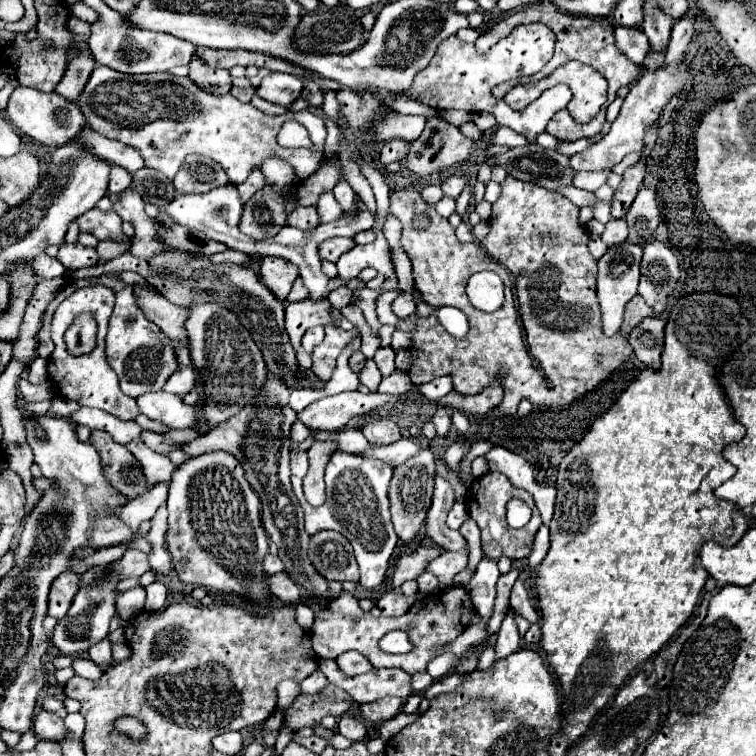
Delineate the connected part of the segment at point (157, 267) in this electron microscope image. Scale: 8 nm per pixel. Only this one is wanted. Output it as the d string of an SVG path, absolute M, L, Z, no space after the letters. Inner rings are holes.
M124 252L120 258L114 258L106 264L68 270L66 280L70 280L70 282L90 280L90 278L98 278L98 276L104 276L110 272L114 274L114 272L122 272L122 270L132 270L132 272L140 274L166 300L170 300L172 304L178 304L178 306L186 306L186 304L190 304L190 300L224 302L226 308L230 308L232 312L238 312L238 318L252 334L254 342L258 344L258 348L264 354L268 372L272 372L278 380L282 380L290 390L292 388L316 388L316 382L308 374L302 374L302 378L300 378L296 352L284 330L284 304L278 304L278 300L274 300L274 296L270 296L270 290L258 280L258 276L250 268L234 268L234 264L230 264L230 266L228 264L226 266L224 264L222 266L182 264L182 260L178 260L178 256L174 256L174 252L156 256L154 260L144 262L144 260L134 260L134 256L130 256L130 252ZM194 270L204 270L204 272L194 272Z

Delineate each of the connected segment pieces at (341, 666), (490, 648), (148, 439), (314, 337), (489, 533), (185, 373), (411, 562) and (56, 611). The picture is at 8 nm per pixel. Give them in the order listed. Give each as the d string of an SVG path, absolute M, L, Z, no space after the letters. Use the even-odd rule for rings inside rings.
M350 650L344 652L342 656L336 658L336 664L338 664L338 670L341 670L346 676L356 676L361 674L366 674L368 670L372 670L374 666L370 664L370 660L356 652L356 650Z
M497 633L492 634L487 642L487 649L485 649L479 659L477 669L485 670L488 669L495 660L494 646L497 642Z
M142 432L142 438L144 438L144 444L148 446L148 448L152 448L152 450L156 450L156 452L160 452L160 454L164 454L164 452L168 452L168 450L176 450L176 448L180 448L180 446L176 446L176 444L168 444L168 442L164 442L162 438L160 438L160 434L154 434L154 432Z
M314 326L314 328L310 328L310 330L302 336L302 348L304 348L308 354L312 354L314 346L318 346L322 340L324 340L324 328L322 328L322 326Z
M488 472L486 476L476 478L472 482L472 486L468 488L468 494L466 494L466 504L468 504L468 512L470 512L472 520L476 520L478 528L482 530L482 550L486 556L494 556L494 560L498 560L502 554L506 554L508 558L518 560L518 558L526 558L530 554L532 538L534 538L538 526L542 524L542 520L534 506L532 496L526 490L518 490L516 486L512 486L510 480L506 476L502 476L500 472ZM510 498L520 498L532 508L532 520L520 530L514 530L506 524L506 504Z
M170 340L170 344L174 346L174 352L176 352L178 370L168 378L168 382L164 384L164 390L182 396L182 394L186 394L186 392L190 392L194 388L194 384L196 384L196 372L194 372L194 366L190 364L190 352L188 352L188 348L184 348L182 344L178 344L176 340Z
M416 548L416 552L412 554L404 554L400 560L398 560L398 566L392 574L392 586L394 588L400 588L402 582L406 580L416 580L416 576L420 572L424 572L426 564L430 560L434 560L436 556L440 556L444 550L442 548Z
M66 570L52 582L52 588L48 594L48 616L62 620L62 616L66 616L72 604L74 592L78 592L78 574Z

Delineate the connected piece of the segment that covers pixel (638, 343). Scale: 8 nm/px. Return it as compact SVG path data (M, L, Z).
M644 318L634 330L630 332L630 346L640 362L648 368L660 368L660 354L664 346L664 318Z

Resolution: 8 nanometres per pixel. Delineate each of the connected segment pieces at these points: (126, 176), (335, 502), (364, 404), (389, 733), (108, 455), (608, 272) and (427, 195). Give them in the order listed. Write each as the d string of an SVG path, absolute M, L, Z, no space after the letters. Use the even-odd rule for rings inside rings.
M112 166L108 190L110 190L110 192L122 192L122 190L126 190L126 188L130 186L130 180L132 180L132 174L130 174L130 172L126 172L124 168Z
M306 452L292 454L290 466L292 466L294 494L298 496L298 502L306 516L306 532L310 536L320 530L336 530L336 532L344 534L354 544L354 556L360 566L360 584L364 588L378 586L384 580L388 560L398 542L398 536L390 522L390 510L388 510L388 506L390 506L388 504L388 484L392 480L394 468L390 464L384 464L382 460L334 452L326 466L326 476L324 476L326 502L320 508L312 508L304 500L304 494L302 494L302 478L308 472Z
M358 390L354 392L342 392L338 396L328 396L312 402L306 406L300 414L298 420L304 422L310 430L342 430L350 416L356 414L368 414L374 408L382 406L384 402L392 402L396 396L388 394L362 394Z
M419 710L410 715L405 712L400 712L398 716L394 717L392 720L388 720L388 722L381 724L379 728L381 738L383 737L383 740L387 742L390 740L390 737L393 738L398 732L400 732L400 730L402 730L402 728L411 724L419 717Z
M94 430L88 442L98 450L102 472L118 492L130 500L146 494L146 476L126 446L114 442L114 438L104 430Z
M622 242L618 246L610 246L606 254L598 260L598 278L596 278L596 296L602 312L602 332L606 336L614 336L624 320L624 306L638 290L640 280L640 260L642 246L632 242Z
M426 186L424 190L420 190L420 196L430 208L434 208L434 204L442 198L442 190L440 190L440 186Z

